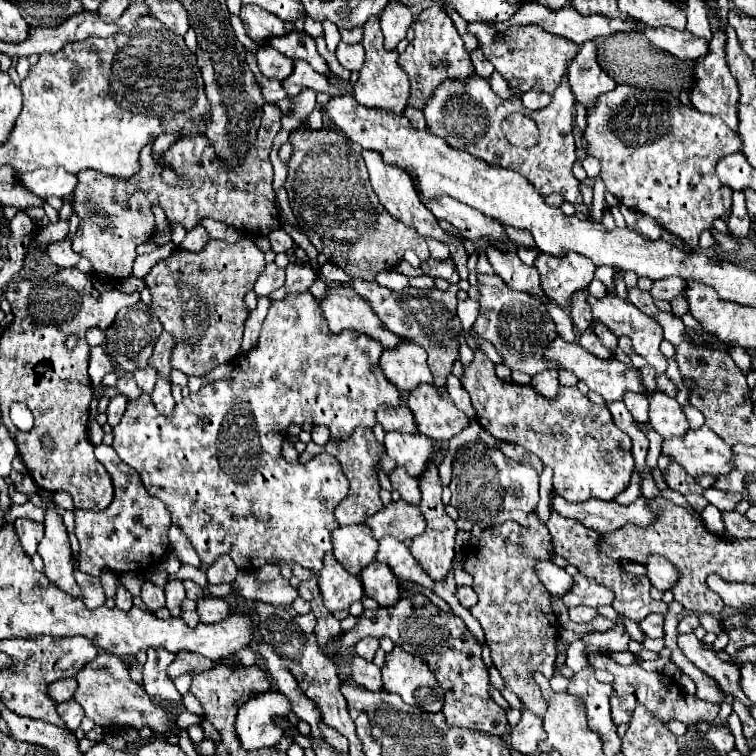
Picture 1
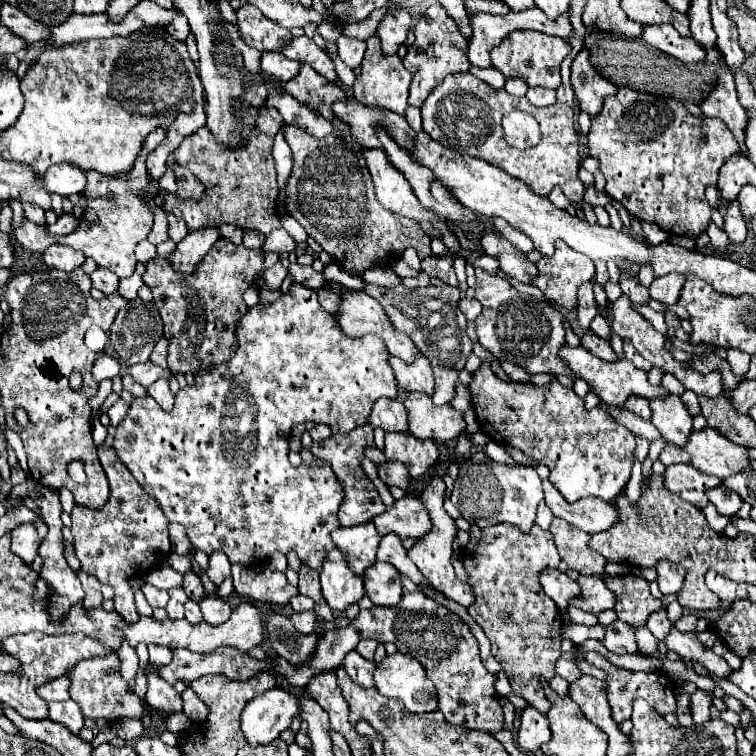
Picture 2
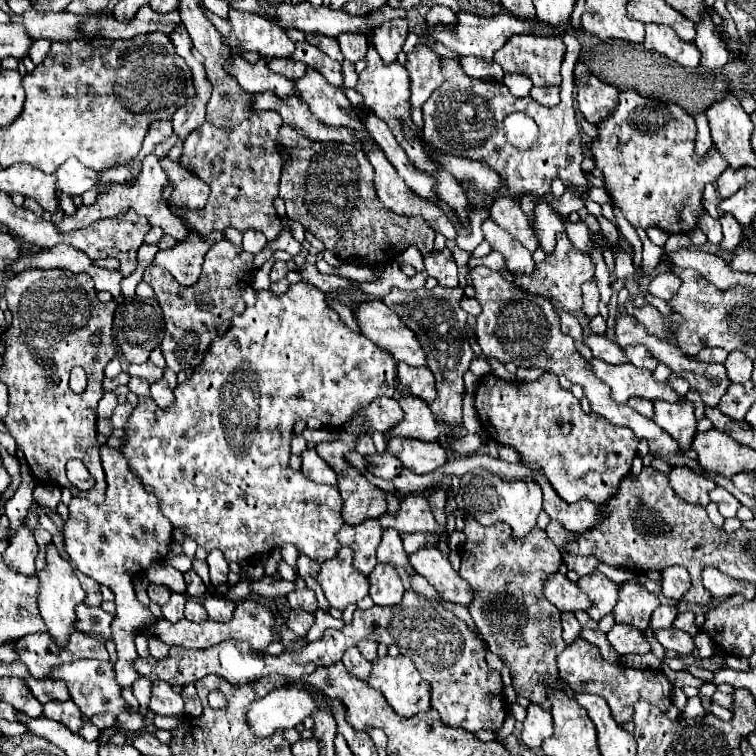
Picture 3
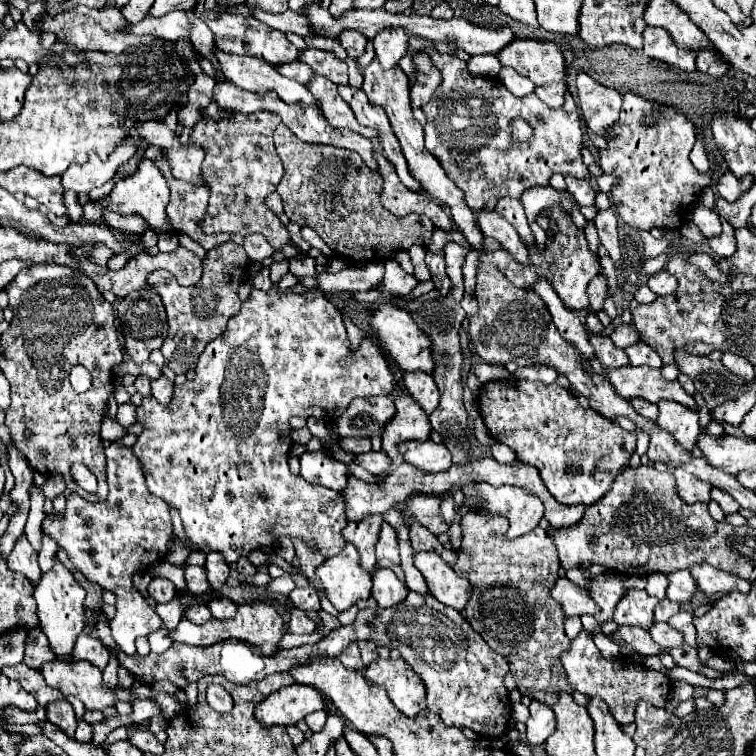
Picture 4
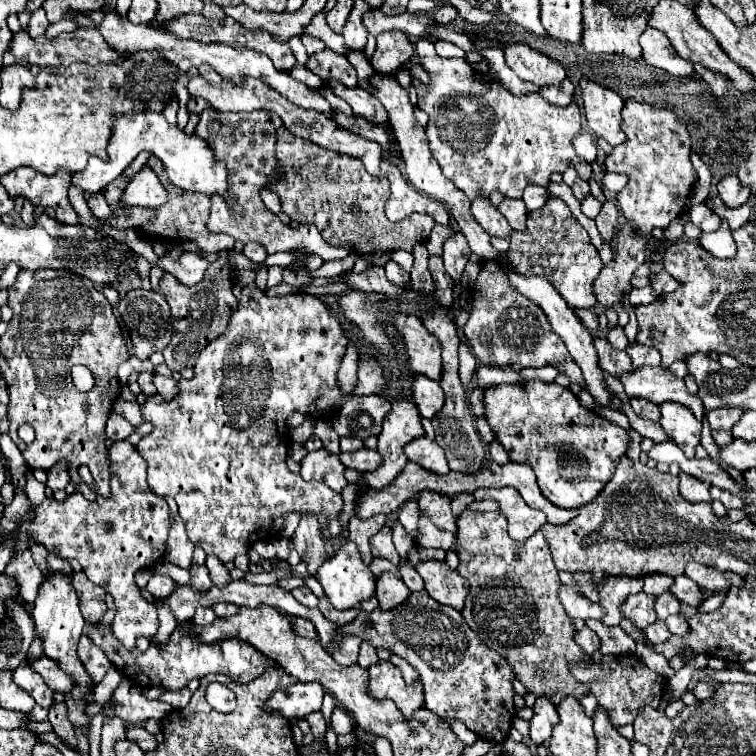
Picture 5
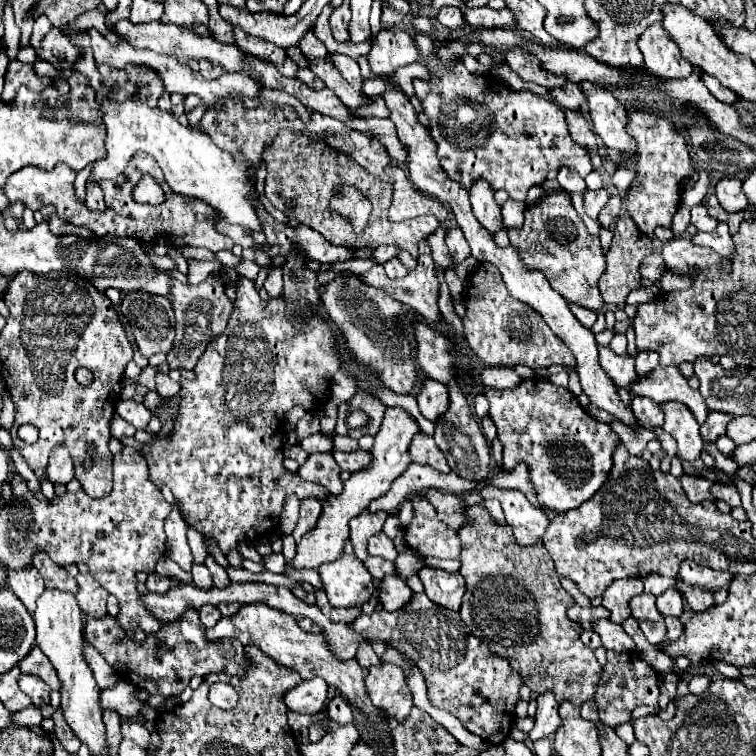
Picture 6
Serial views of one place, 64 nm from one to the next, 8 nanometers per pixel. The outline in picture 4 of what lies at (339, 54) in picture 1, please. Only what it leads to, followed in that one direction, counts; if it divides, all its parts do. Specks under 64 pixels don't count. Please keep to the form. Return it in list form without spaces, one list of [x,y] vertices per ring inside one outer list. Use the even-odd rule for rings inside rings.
[[[344,30],[340,36],[340,44],[342,48],[348,52],[350,58],[360,58],[364,52],[366,52],[366,44],[368,40],[360,34],[360,32],[352,32],[352,30]]]

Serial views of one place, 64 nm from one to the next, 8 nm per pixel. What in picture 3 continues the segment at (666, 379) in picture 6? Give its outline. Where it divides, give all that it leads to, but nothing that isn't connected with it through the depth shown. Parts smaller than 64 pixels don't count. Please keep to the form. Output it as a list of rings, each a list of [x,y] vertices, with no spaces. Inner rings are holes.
[[[586,360],[588,368],[594,372],[594,376],[610,386],[610,396],[618,402],[624,404],[628,398],[646,398],[646,400],[668,400],[676,402],[680,396],[668,386],[660,384],[652,378],[652,372],[646,368],[636,368],[634,364],[604,364],[602,360]]]

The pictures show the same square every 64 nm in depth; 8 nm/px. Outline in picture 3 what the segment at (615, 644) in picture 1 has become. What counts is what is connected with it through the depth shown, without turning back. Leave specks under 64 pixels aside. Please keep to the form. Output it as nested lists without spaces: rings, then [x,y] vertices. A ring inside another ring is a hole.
[[[614,624],[612,630],[608,632],[610,646],[616,650],[616,654],[644,654],[650,652],[648,642],[644,640],[642,632],[636,628],[628,628],[624,624]]]

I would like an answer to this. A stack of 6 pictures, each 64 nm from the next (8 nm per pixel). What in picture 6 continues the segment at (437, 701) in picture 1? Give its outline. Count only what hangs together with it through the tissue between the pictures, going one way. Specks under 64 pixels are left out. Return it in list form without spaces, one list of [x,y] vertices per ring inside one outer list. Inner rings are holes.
[[[382,662],[380,666],[372,666],[370,674],[366,676],[366,692],[368,692],[368,698],[372,700],[374,706],[382,708],[382,712],[388,714],[388,716],[396,716],[400,722],[404,722],[408,718],[408,714],[410,714],[410,710],[414,706],[412,692],[404,682],[404,670],[400,666],[396,666],[396,664]]]

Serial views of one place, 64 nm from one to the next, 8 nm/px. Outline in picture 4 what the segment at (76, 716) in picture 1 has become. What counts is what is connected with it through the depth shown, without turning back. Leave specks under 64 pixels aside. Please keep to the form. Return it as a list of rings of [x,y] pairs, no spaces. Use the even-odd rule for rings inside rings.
[[[54,700],[46,706],[46,718],[50,722],[54,722],[58,728],[62,728],[64,732],[68,732],[68,736],[74,736],[76,732],[76,712],[72,708],[72,704],[68,700]]]

